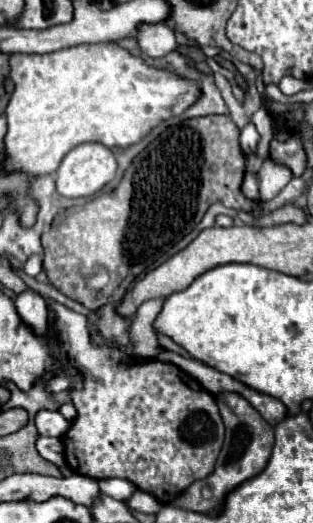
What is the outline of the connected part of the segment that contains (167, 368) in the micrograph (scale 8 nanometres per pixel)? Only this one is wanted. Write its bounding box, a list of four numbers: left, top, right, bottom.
[47,299,223,505]

